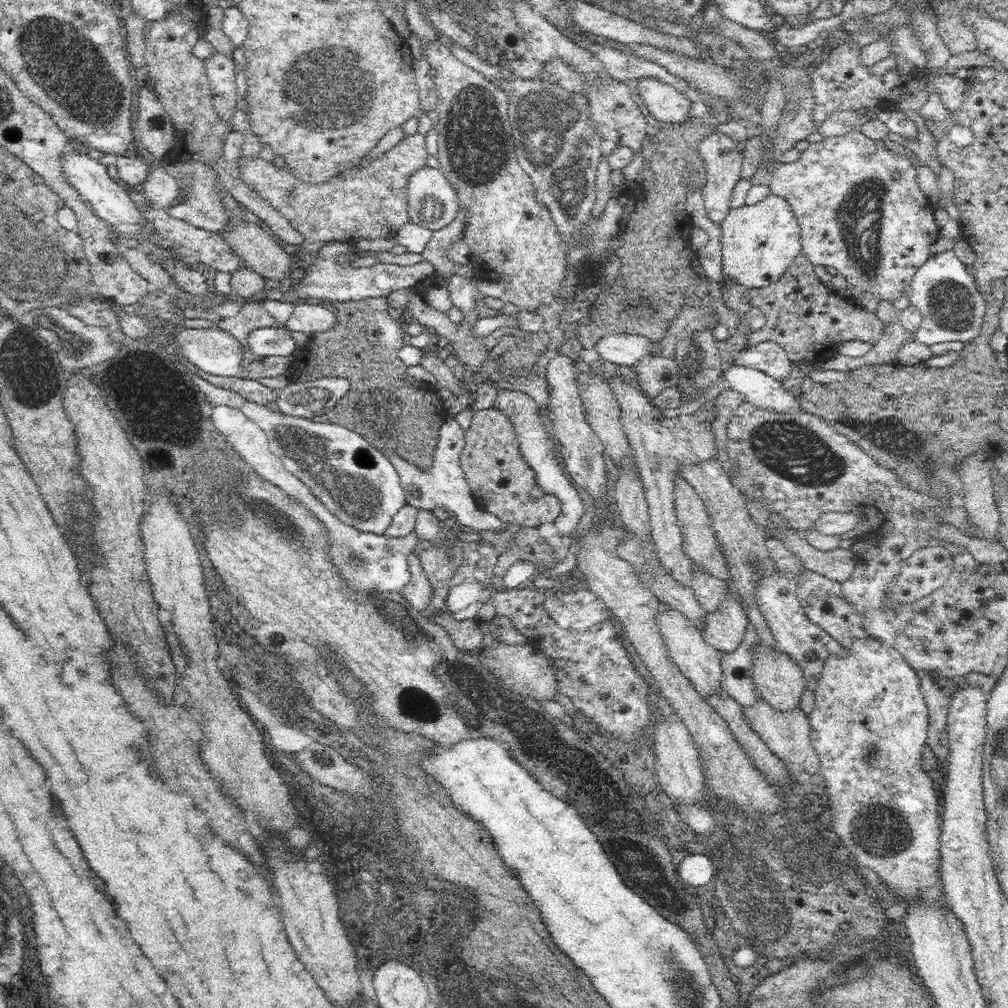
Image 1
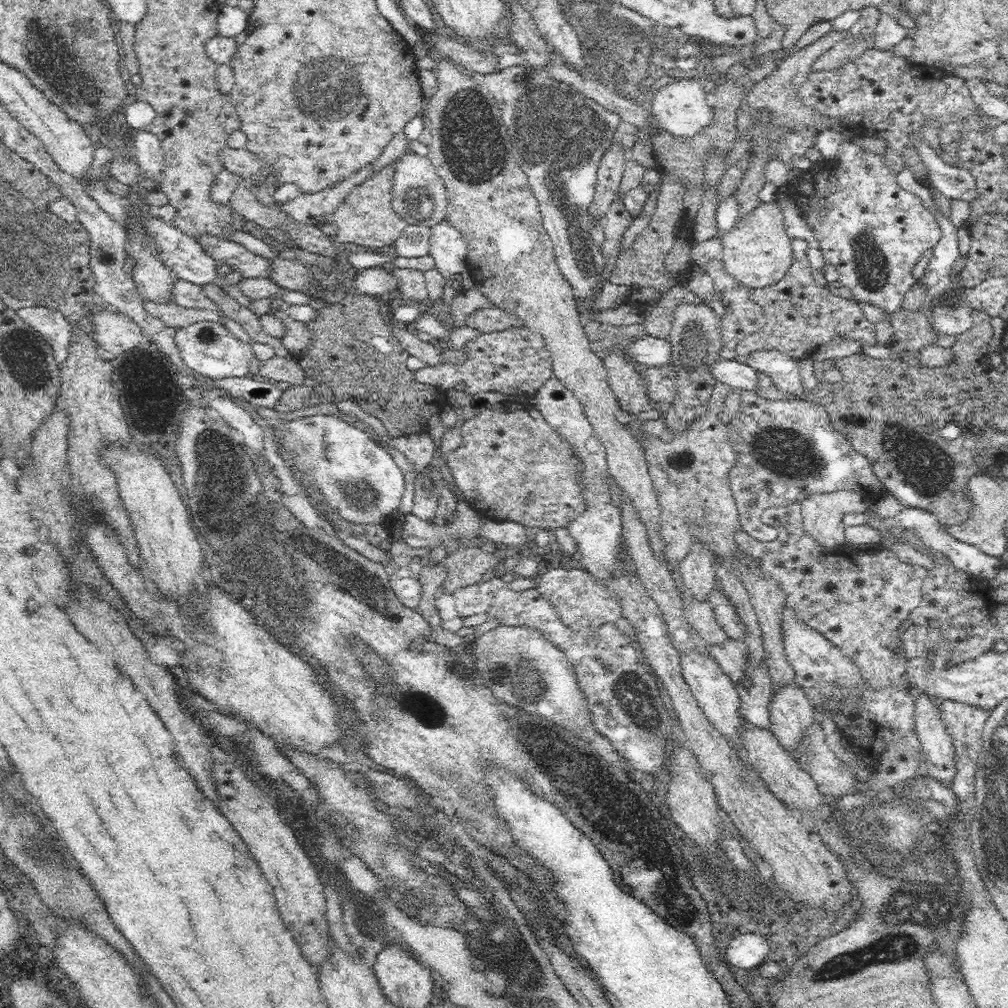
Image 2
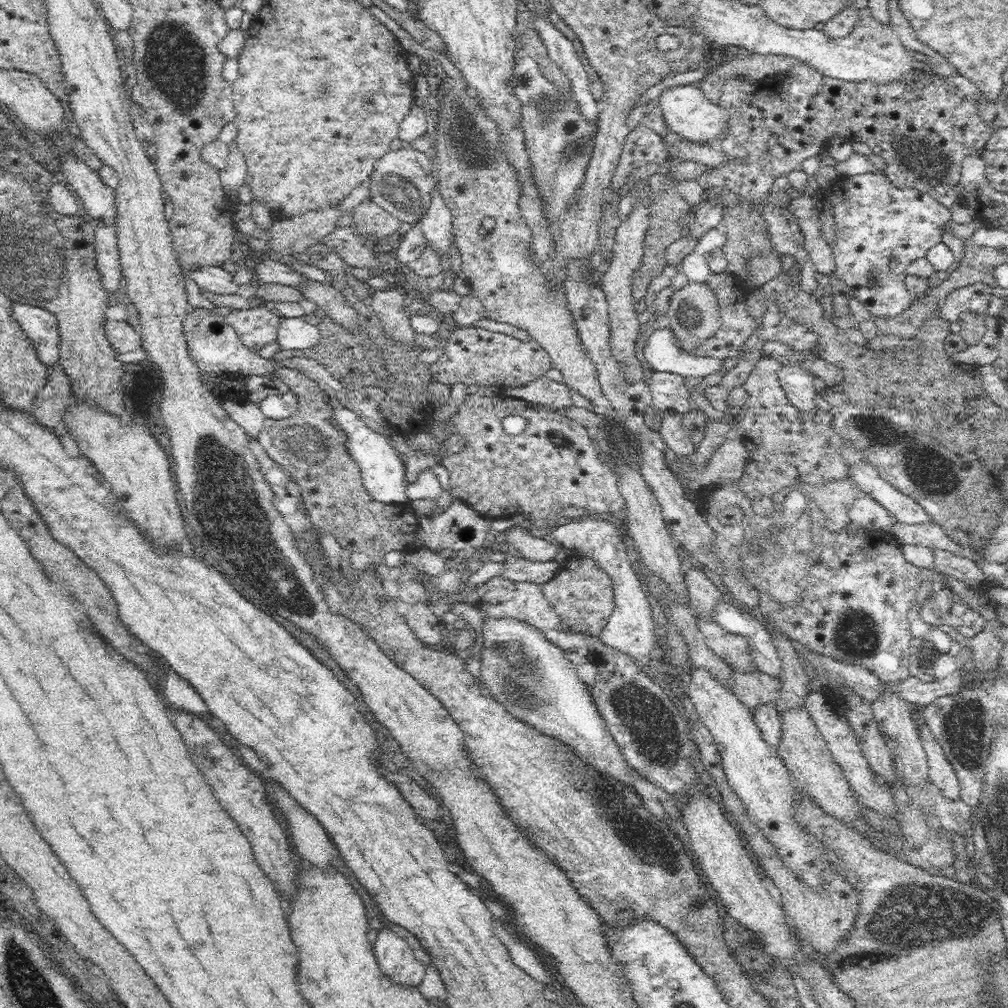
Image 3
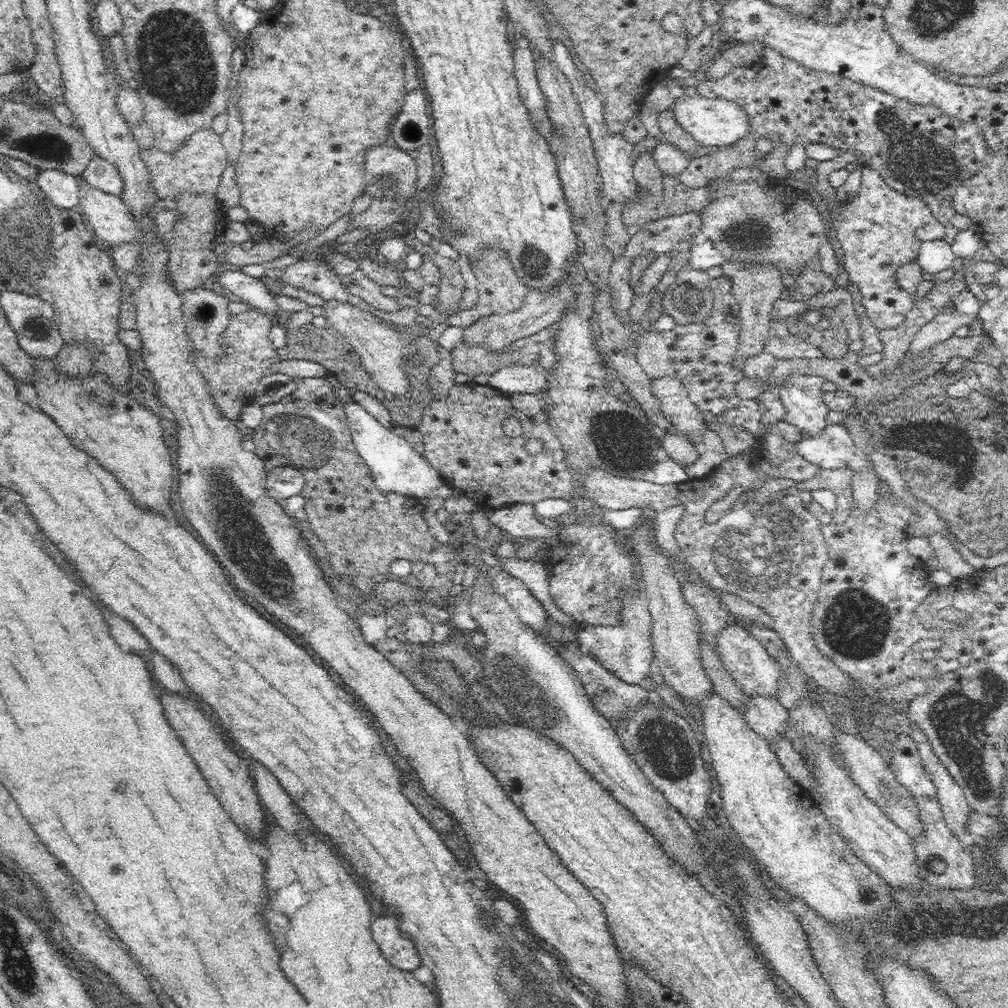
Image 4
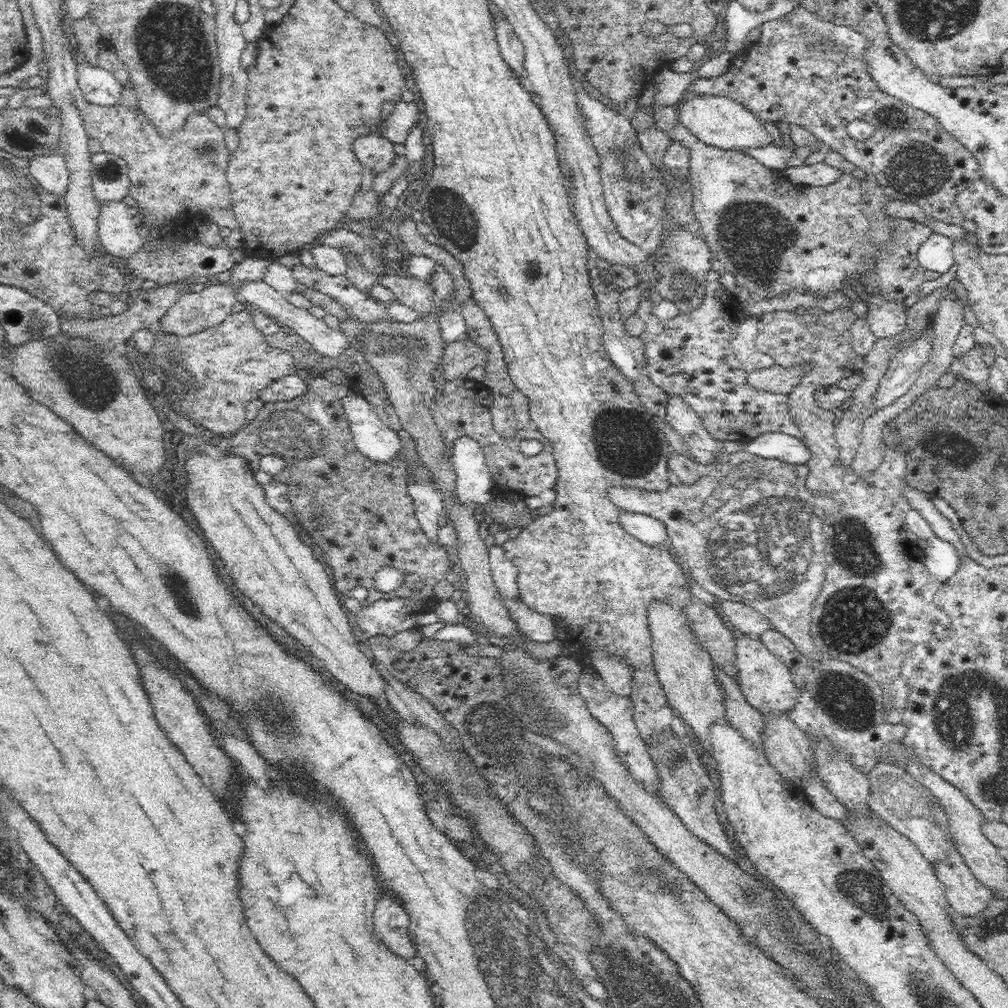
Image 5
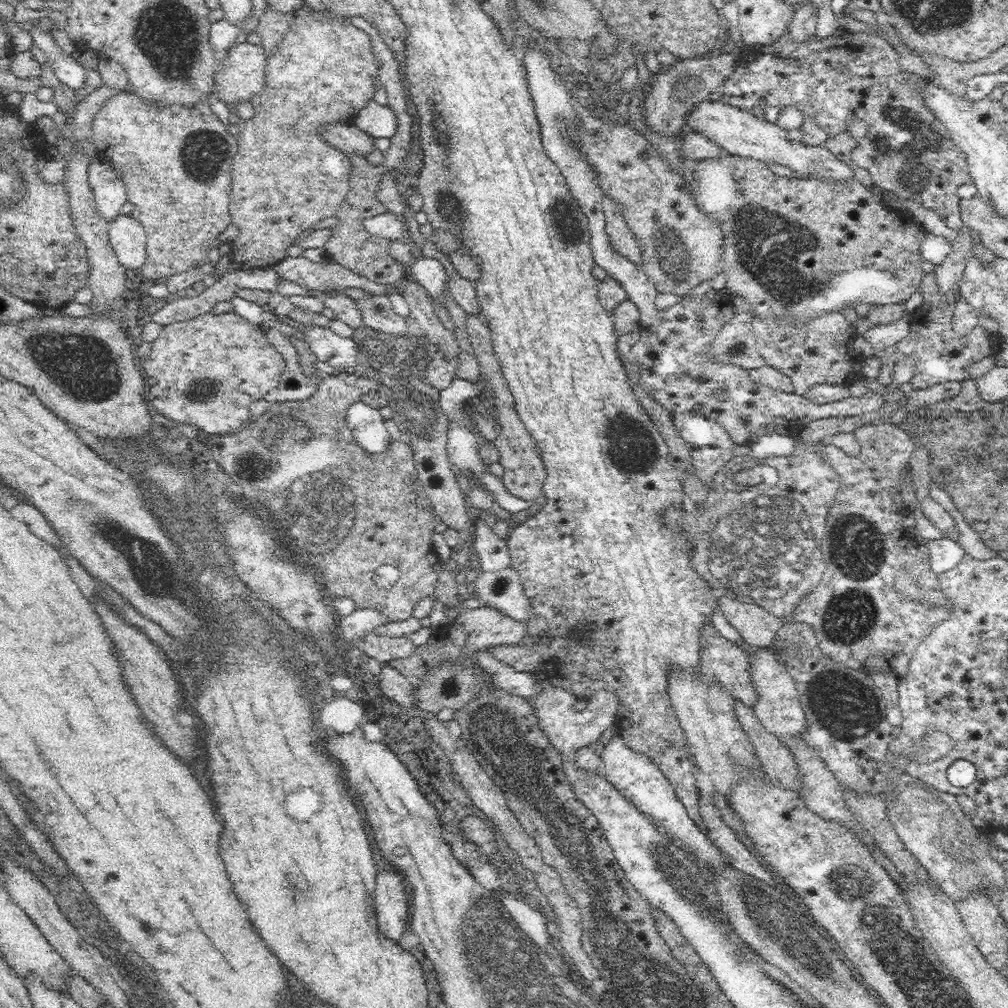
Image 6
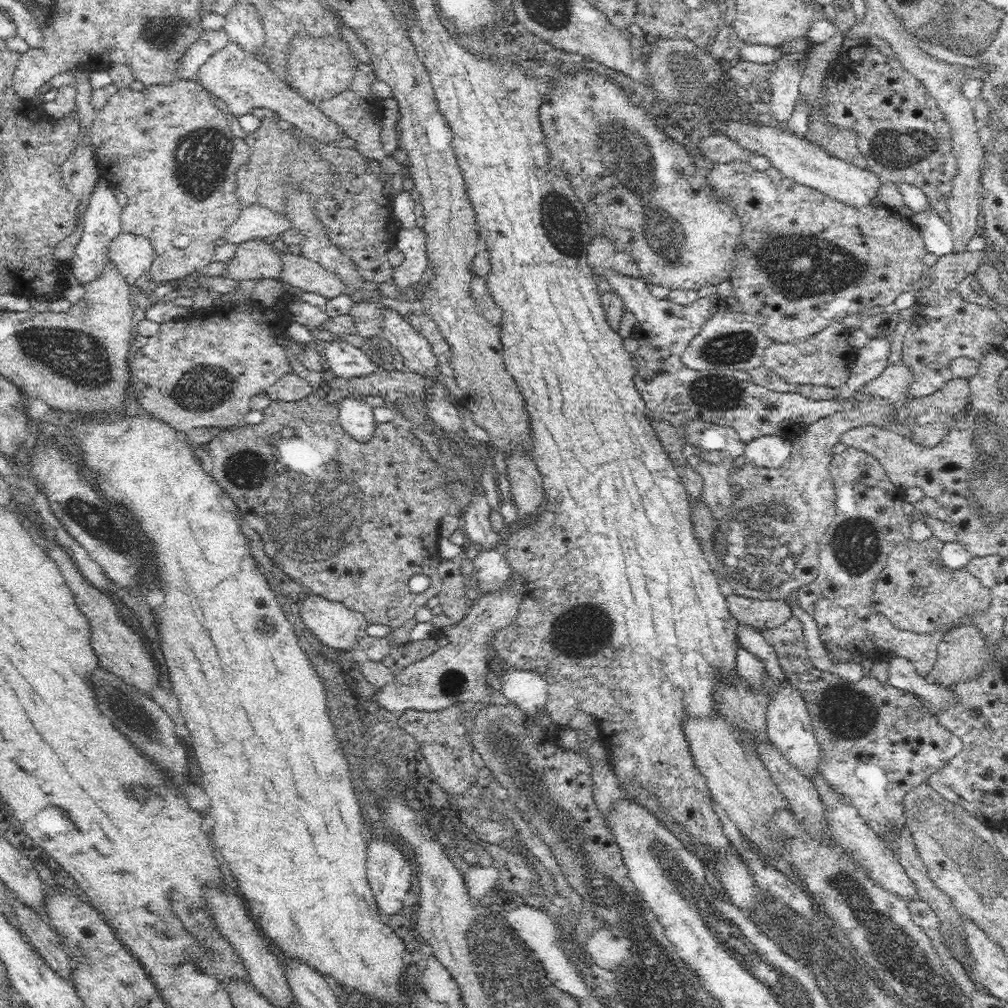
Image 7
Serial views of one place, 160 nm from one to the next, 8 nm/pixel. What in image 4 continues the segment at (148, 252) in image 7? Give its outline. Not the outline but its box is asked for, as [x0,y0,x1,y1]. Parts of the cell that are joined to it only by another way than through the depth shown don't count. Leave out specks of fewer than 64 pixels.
[76,175,140,246]

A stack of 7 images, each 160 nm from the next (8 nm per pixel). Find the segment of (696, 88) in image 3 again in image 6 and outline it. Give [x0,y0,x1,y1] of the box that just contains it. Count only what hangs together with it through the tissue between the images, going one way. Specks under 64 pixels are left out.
[685,98,856,182]

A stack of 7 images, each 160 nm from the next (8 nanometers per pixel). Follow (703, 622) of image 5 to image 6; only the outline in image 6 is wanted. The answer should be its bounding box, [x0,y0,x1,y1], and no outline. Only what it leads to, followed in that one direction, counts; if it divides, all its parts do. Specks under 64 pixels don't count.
[700,625,758,707]

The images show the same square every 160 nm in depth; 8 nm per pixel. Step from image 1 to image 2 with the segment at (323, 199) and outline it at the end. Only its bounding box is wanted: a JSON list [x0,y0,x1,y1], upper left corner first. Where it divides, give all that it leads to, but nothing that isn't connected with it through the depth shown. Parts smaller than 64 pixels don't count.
[217,145,408,248]

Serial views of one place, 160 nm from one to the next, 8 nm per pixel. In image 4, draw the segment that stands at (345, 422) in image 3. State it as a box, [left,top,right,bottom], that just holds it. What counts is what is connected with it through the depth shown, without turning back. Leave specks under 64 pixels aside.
[345,403,445,501]

